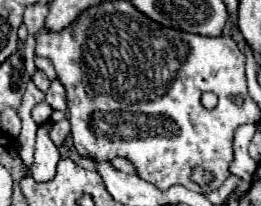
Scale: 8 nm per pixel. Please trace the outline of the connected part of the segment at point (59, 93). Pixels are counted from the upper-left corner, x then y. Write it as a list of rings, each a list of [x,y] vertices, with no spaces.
[[[53,81],[49,91],[45,93],[45,99],[47,103],[53,107],[53,109],[59,109],[59,111],[67,111],[67,97],[65,97],[65,87],[61,85],[61,81]]]

